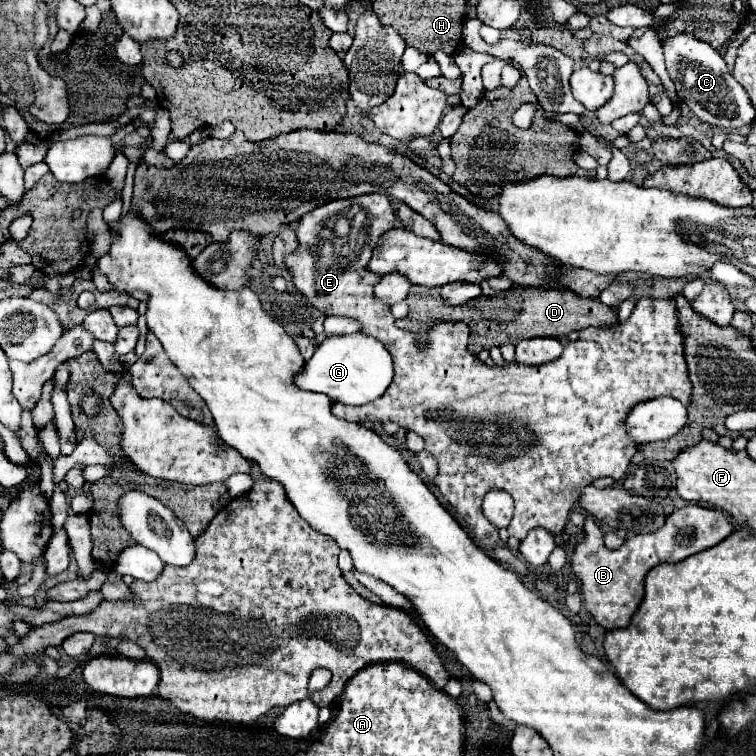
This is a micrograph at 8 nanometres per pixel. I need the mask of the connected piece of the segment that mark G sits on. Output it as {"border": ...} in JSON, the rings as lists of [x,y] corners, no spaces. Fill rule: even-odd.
{"border":[[[363,332],[345,336],[327,336],[315,350],[315,354],[305,362],[303,370],[293,376],[295,386],[311,392],[327,394],[331,400],[341,404],[361,406],[377,400],[385,388],[391,384],[393,364],[391,354],[385,346]]]}

